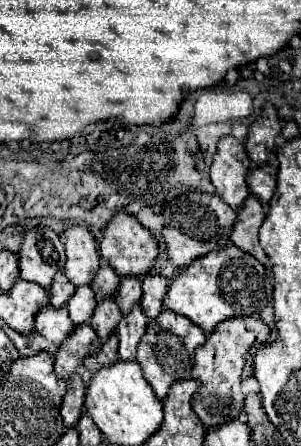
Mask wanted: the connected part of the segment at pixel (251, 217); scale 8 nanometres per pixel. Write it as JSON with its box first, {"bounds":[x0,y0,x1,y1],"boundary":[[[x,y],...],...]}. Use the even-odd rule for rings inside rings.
{"bounds":[230,195,270,269],"boundary":[[[250,195],[244,201],[242,209],[238,211],[238,217],[230,231],[230,239],[236,247],[244,249],[246,253],[252,253],[266,269],[270,269],[270,261],[258,243],[258,227],[262,225],[262,221],[264,221],[264,205],[260,203],[258,197]]]}

